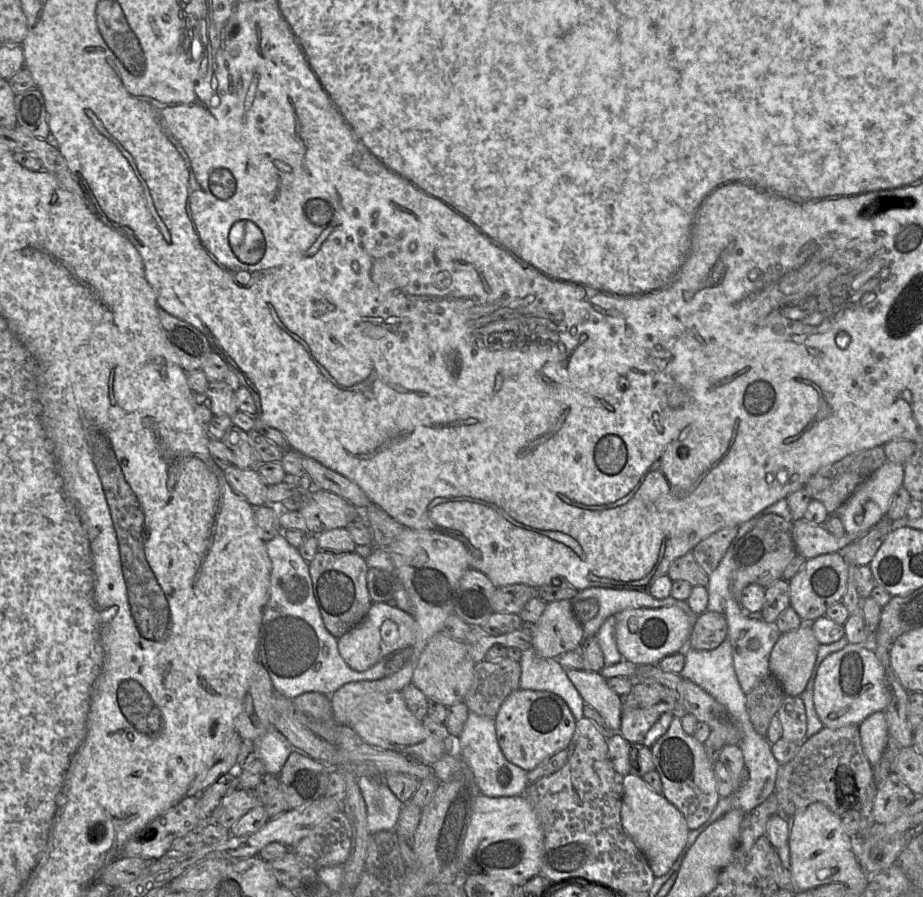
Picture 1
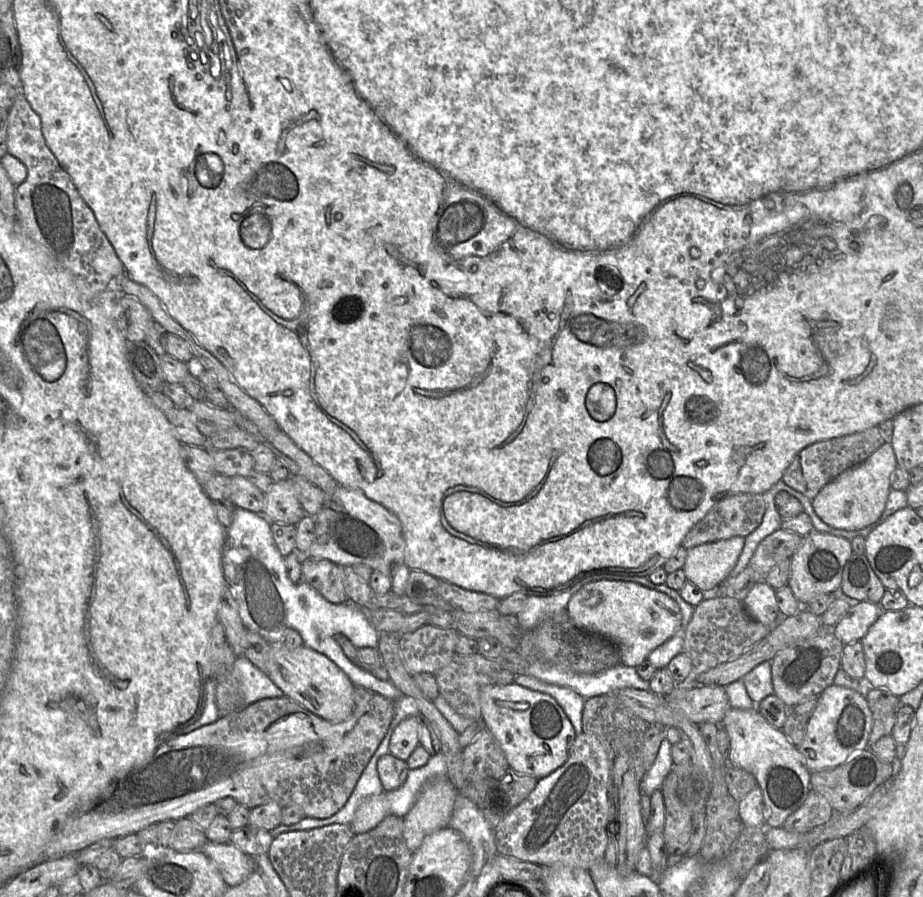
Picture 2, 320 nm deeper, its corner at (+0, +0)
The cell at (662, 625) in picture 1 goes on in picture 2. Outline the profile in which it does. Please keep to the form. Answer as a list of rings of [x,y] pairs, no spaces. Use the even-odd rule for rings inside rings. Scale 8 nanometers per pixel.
[[[600,580],[584,585],[571,597],[567,612],[575,626],[613,642],[619,649],[620,664],[634,668],[682,626],[680,607],[671,597],[624,581]]]

